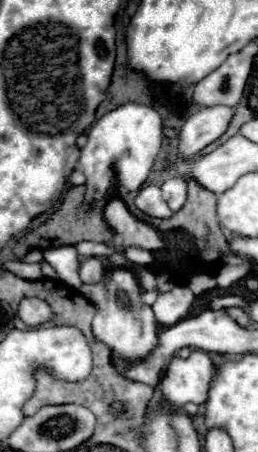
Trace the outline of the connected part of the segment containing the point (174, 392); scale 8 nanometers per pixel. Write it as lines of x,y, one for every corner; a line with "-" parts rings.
193,351
187,359
173,357
161,381
161,393
175,411
185,403
201,405
207,401
213,375
215,365
205,351

